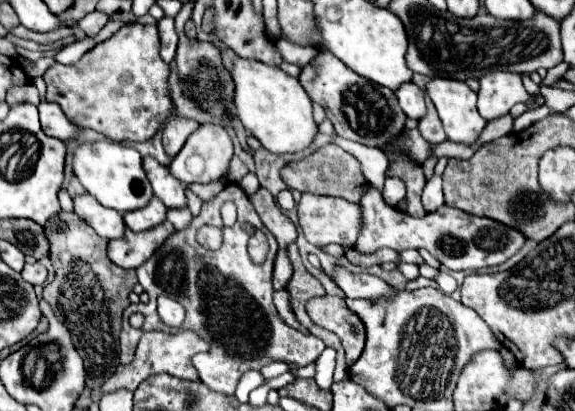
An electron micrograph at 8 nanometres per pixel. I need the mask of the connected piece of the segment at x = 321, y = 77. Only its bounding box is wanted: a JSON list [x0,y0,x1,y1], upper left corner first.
[305,52,405,146]

